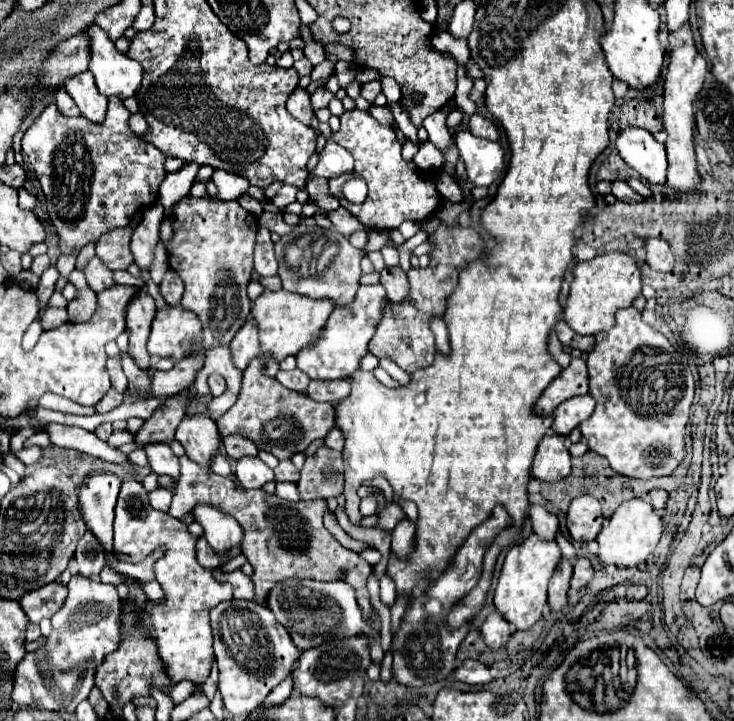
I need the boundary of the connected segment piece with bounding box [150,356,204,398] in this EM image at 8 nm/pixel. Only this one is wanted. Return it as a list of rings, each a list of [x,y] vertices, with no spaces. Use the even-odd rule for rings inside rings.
[[[194,356],[194,358],[182,358],[182,362],[176,362],[174,368],[168,372],[154,372],[150,378],[152,396],[162,398],[162,396],[178,394],[180,390],[188,388],[194,382],[202,366],[204,366],[204,358]]]

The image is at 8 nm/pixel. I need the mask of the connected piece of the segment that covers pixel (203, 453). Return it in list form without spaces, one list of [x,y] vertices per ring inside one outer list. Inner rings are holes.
[[[186,414],[176,428],[176,440],[186,448],[186,456],[210,468],[210,460],[220,444],[220,434],[216,422],[204,414]]]

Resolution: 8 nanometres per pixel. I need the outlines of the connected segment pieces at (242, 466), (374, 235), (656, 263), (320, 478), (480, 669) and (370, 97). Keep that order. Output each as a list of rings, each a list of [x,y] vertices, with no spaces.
[[[246,456],[246,458],[240,458],[236,464],[236,478],[246,490],[262,488],[266,482],[274,480],[274,472],[260,458]]]
[[[370,230],[370,234],[368,234],[368,244],[366,244],[364,252],[370,254],[370,252],[374,252],[374,250],[382,250],[384,246],[396,246],[396,244],[392,242],[392,238],[390,238],[390,232],[386,232],[386,230]]]
[[[646,238],[646,264],[656,272],[668,272],[674,266],[674,254],[664,238]]]
[[[322,446],[314,456],[306,458],[300,476],[298,492],[302,500],[338,498],[344,488],[342,454]]]
[[[464,660],[454,670],[454,678],[460,682],[466,682],[466,684],[488,684],[488,682],[492,682],[490,668],[478,660]]]
[[[374,80],[374,82],[366,82],[366,84],[362,84],[360,96],[362,96],[362,98],[366,98],[366,100],[372,104],[372,102],[374,102],[374,98],[376,98],[380,92],[382,92],[382,86],[380,86],[380,82],[378,82],[378,80]]]

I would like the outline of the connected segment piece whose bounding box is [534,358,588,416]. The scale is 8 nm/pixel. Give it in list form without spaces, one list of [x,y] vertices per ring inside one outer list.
[[[572,358],[570,366],[562,370],[538,398],[534,404],[534,414],[550,416],[560,402],[580,394],[588,394],[588,370],[582,358]]]

